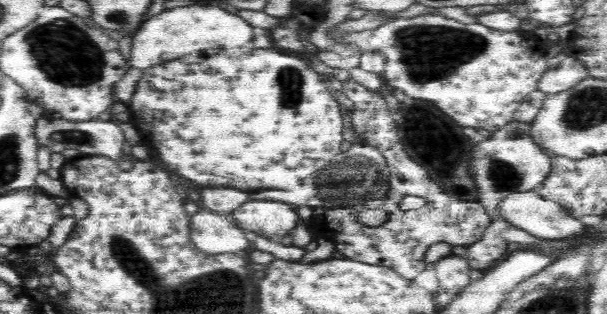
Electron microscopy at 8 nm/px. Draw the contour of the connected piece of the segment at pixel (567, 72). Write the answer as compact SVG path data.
M574 55L559 62L556 68L549 68L539 80L537 90L546 94L556 94L560 91L575 87L582 79L589 77L588 70L584 67L581 59Z

